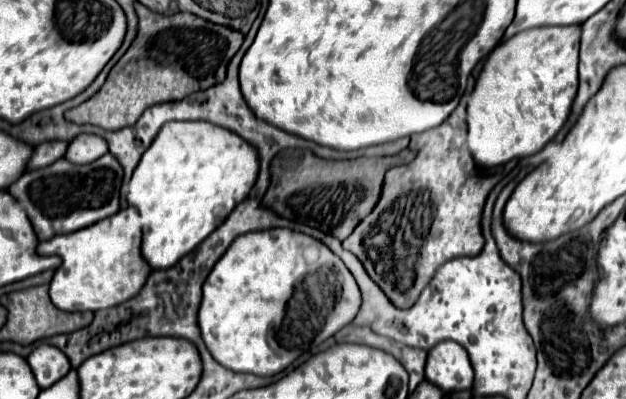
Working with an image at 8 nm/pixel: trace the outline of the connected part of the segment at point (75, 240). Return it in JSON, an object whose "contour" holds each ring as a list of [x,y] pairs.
{"contour":[[[133,207],[75,233],[41,241],[37,253],[61,257],[61,265],[49,285],[49,297],[61,311],[99,311],[115,307],[139,293],[143,281],[151,273],[151,267],[141,257],[141,221]]]}

